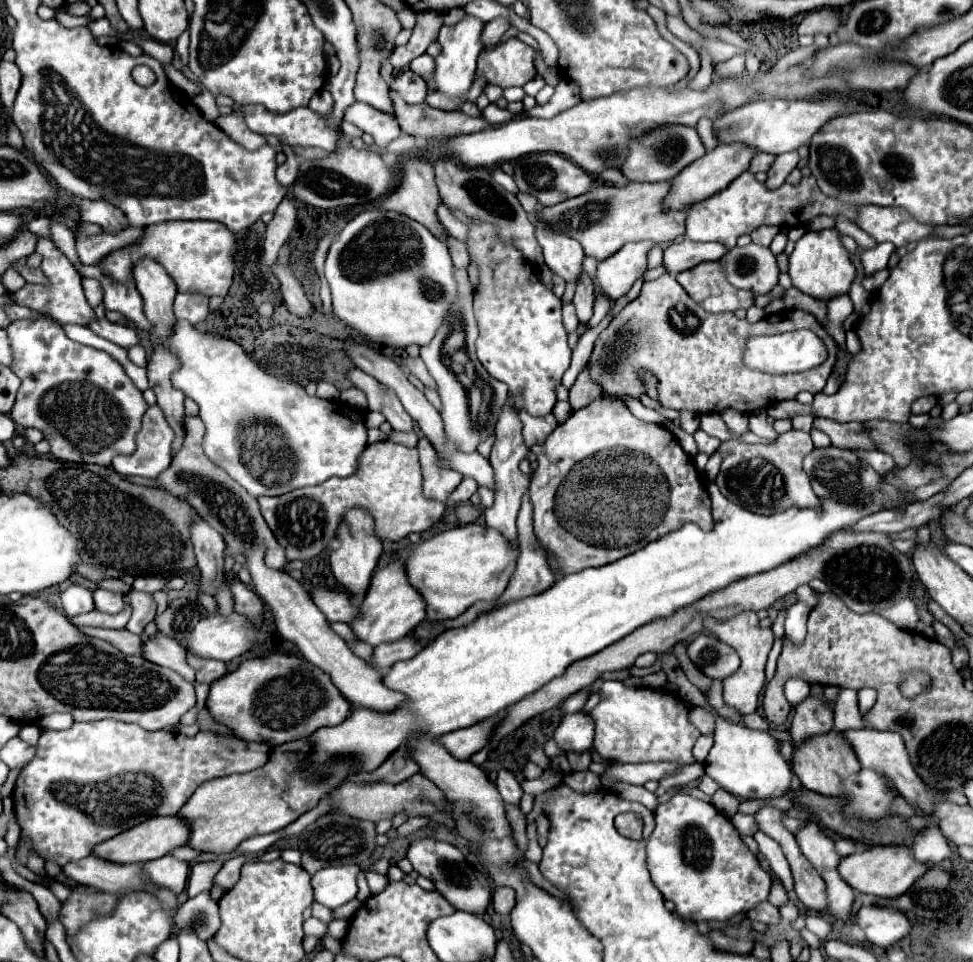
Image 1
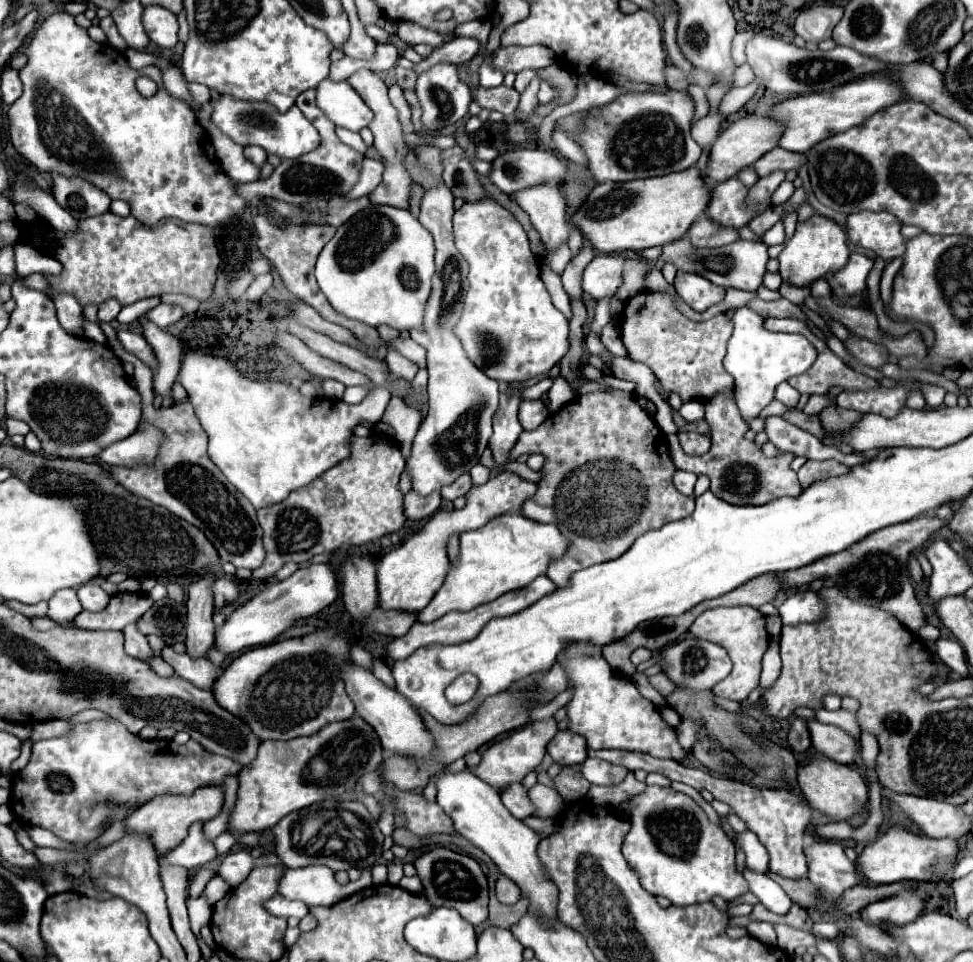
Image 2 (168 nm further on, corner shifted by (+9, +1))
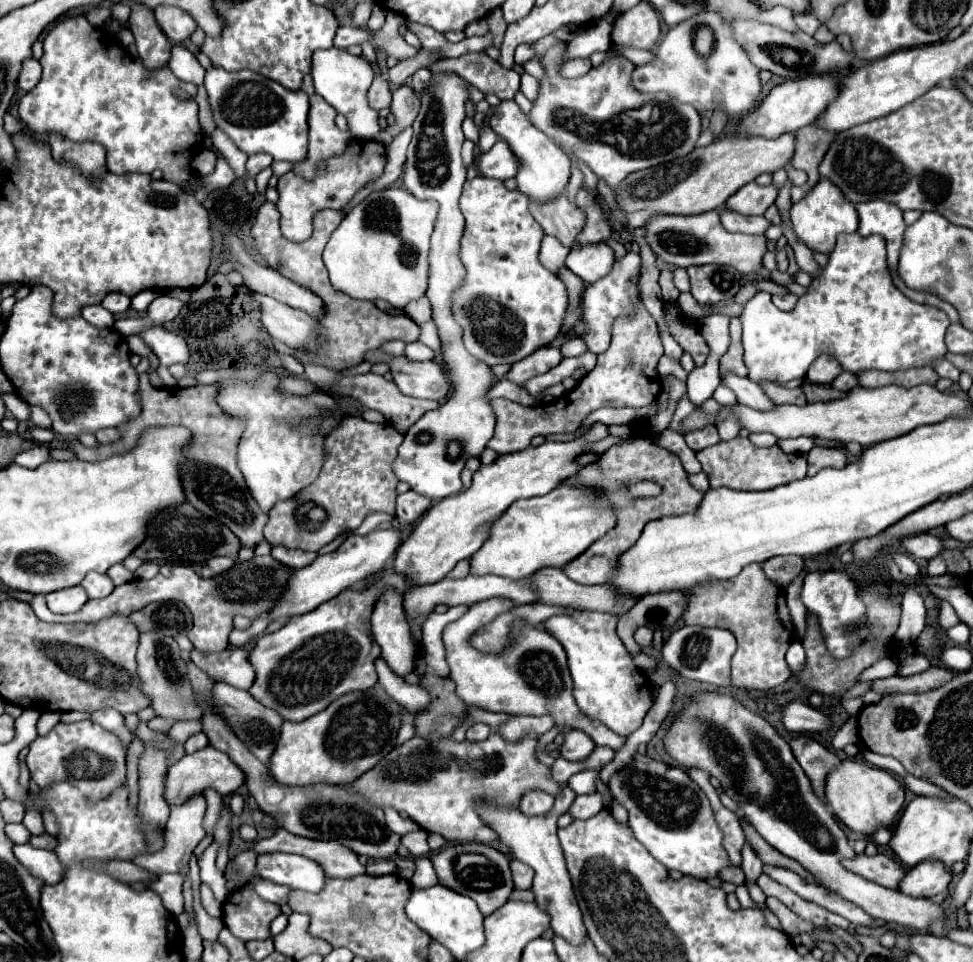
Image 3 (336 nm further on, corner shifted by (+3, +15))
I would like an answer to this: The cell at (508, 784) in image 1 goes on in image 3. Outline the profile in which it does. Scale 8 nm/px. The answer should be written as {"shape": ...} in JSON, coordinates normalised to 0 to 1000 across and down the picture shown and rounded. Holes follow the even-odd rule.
{"shape":[[[549,820],[539,824],[539,828],[534,831],[534,843],[541,847],[555,847],[555,845],[563,845],[567,835],[569,835],[569,828],[565,824]]]}

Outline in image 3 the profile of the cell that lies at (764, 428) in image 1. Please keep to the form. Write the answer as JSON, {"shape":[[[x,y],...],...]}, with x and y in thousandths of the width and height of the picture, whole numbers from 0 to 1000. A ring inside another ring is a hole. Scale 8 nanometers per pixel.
{"shape":[[[872,242],[861,246],[859,257],[853,265],[851,275],[845,280],[843,288],[837,288],[830,305],[820,311],[820,317],[814,323],[802,323],[791,313],[791,305],[777,305],[761,325],[763,334],[763,359],[765,359],[765,379],[769,384],[769,394],[775,398],[798,398],[806,400],[812,394],[826,392],[832,377],[849,367],[863,375],[869,386],[882,388],[890,384],[904,386],[925,386],[935,381],[956,379],[958,373],[968,373],[972,367],[970,346],[976,338],[970,323],[946,317],[927,307],[913,284],[911,275],[911,257],[904,244],[886,246],[882,242]]]}

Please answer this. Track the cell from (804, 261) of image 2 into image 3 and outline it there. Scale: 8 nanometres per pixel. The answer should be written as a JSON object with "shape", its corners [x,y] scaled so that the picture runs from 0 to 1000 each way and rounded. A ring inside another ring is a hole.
{"shape":[[[845,186],[828,201],[826,207],[814,213],[814,238],[820,251],[830,255],[835,261],[853,263],[863,242],[876,242],[882,238],[882,221],[874,209],[867,209],[867,203],[859,196],[859,192],[855,192],[851,186]]]}

